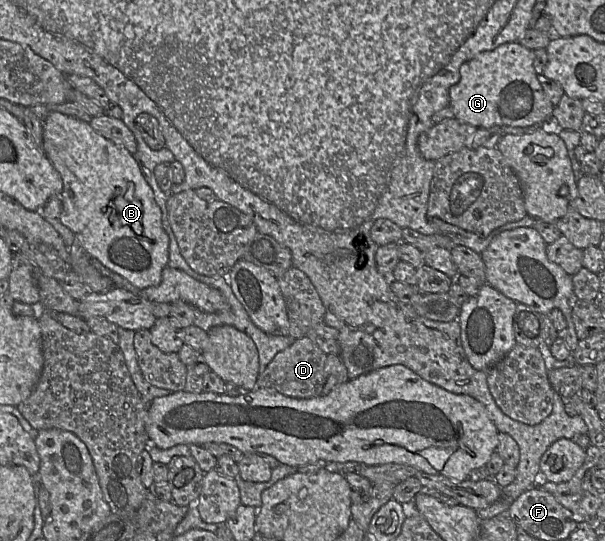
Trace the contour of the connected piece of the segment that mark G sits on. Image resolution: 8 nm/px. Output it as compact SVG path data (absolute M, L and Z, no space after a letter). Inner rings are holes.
M519 42L499 45L463 63L459 81L449 89L449 107L456 119L476 128L534 128L549 124L554 109L533 67L533 51Z

